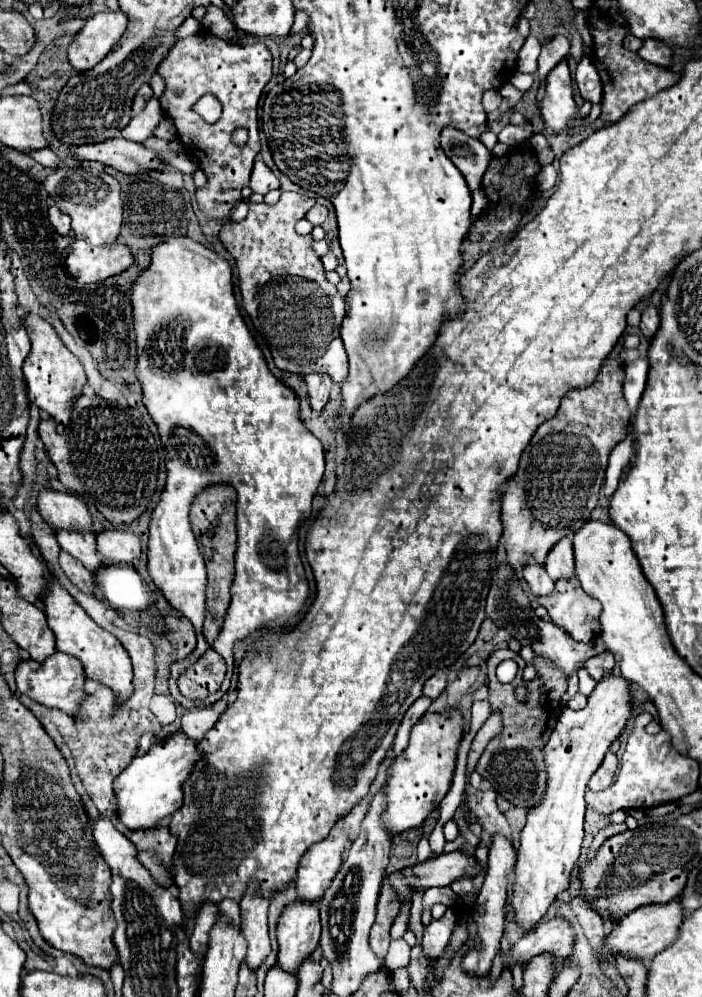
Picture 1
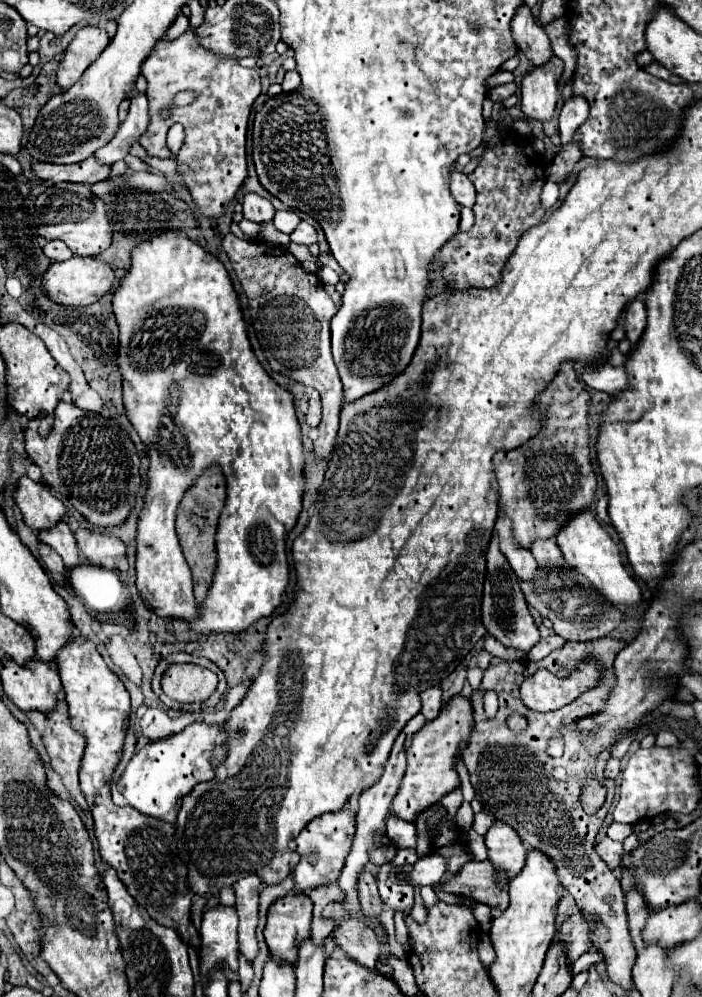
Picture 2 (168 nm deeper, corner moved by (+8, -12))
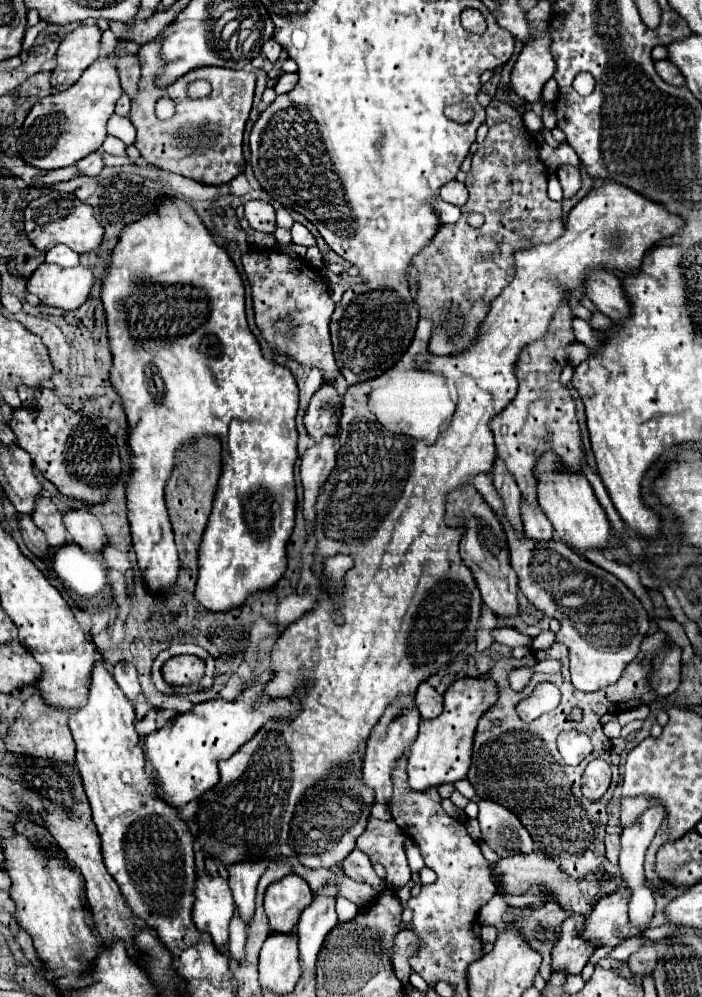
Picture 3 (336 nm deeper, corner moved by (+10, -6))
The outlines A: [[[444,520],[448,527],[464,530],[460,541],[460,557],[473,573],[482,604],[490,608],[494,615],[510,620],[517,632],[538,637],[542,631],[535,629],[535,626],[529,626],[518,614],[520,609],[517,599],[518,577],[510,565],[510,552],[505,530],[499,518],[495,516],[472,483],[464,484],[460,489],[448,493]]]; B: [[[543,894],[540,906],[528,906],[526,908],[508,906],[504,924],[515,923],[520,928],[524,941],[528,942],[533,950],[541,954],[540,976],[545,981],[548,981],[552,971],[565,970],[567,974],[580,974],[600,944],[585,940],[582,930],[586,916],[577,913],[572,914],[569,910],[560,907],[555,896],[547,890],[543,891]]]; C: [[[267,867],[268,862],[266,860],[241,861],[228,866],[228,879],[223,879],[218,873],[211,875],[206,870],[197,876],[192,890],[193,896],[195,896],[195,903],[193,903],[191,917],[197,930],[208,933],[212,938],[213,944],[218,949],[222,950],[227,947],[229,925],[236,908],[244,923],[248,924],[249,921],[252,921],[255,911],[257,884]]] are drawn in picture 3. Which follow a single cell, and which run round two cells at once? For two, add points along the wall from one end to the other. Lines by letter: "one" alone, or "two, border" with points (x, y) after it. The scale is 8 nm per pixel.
A: one
B: two, border (571, 914), (562, 922), (560, 936), (551, 949), (550, 966), (552, 970)
C: two, border (228, 879), (227, 884), (236, 907)

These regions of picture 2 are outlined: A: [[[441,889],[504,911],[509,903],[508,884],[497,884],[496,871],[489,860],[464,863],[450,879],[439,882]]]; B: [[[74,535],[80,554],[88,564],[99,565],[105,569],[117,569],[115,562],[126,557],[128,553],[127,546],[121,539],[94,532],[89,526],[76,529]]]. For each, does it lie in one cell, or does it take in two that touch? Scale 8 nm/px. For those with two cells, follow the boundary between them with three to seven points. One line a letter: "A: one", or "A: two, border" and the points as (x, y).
A: one
B: one

